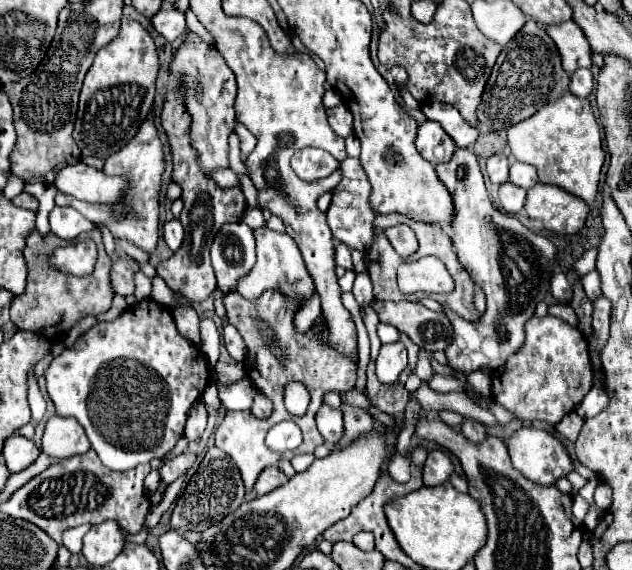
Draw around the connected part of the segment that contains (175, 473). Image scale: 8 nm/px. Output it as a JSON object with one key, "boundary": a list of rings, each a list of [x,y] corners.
{"boundary":[[[181,453],[169,461],[165,461],[165,465],[161,467],[161,481],[163,483],[173,483],[181,473],[185,473],[191,465],[195,463],[195,455],[193,453]]]}

